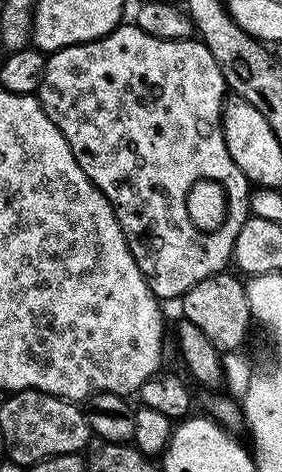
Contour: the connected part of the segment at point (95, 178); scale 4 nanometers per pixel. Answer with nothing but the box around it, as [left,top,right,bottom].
[38,40,250,302]

